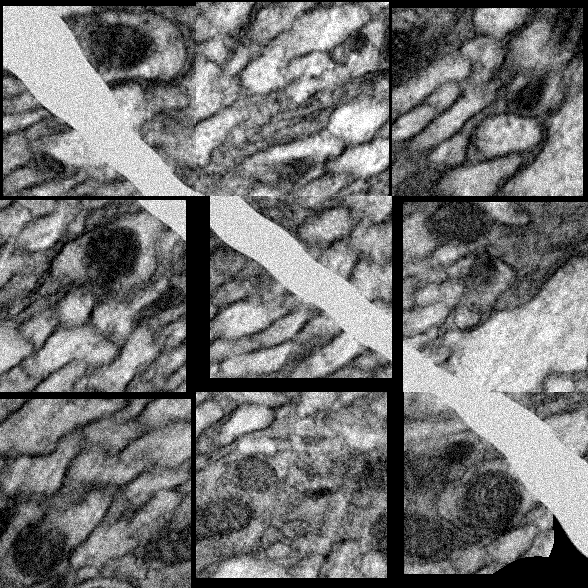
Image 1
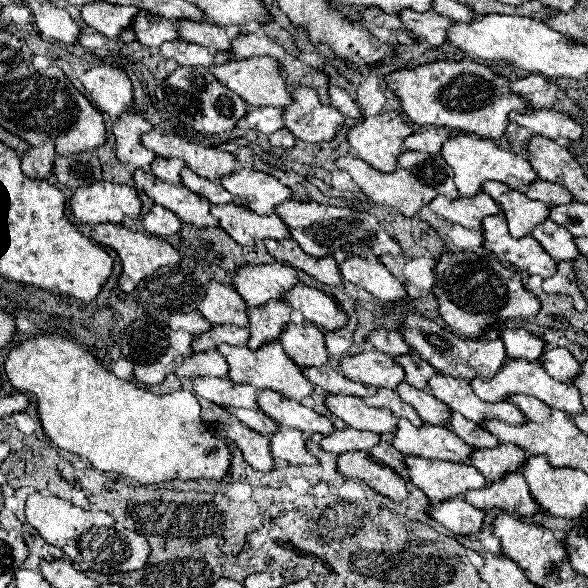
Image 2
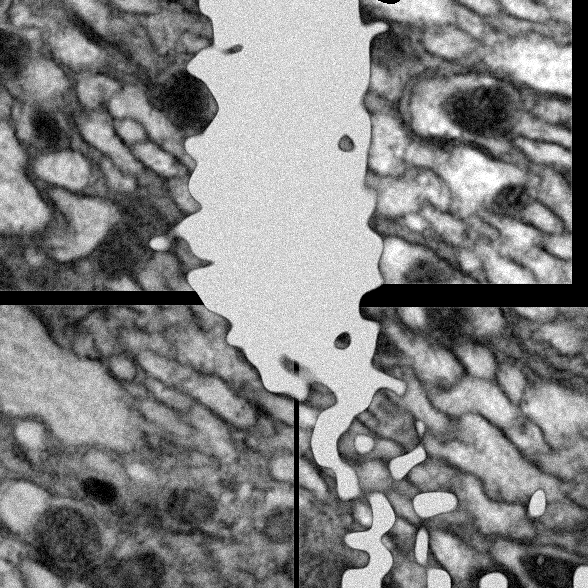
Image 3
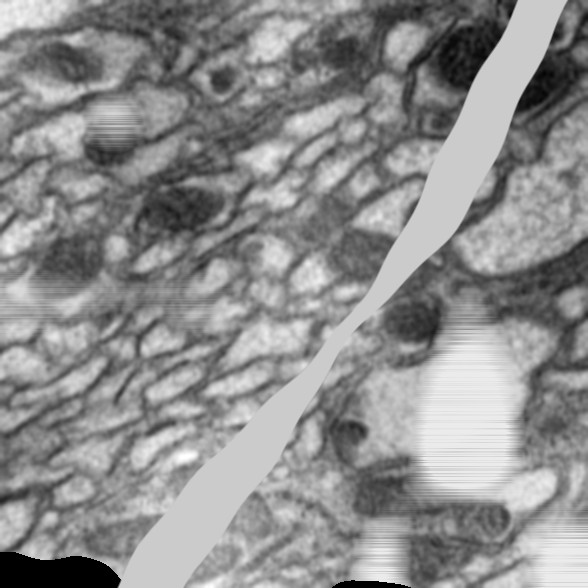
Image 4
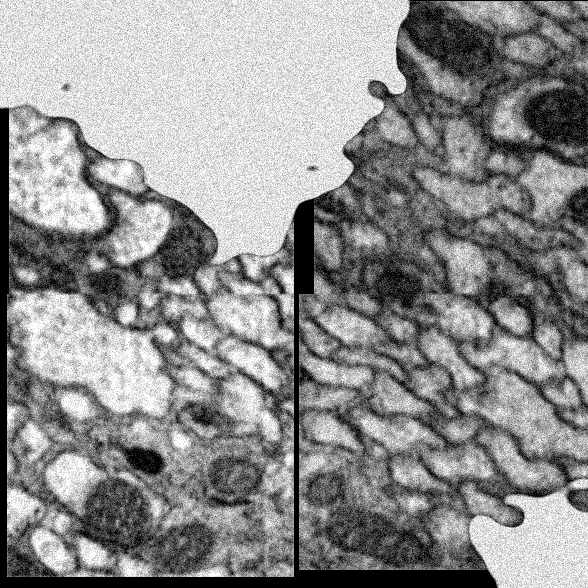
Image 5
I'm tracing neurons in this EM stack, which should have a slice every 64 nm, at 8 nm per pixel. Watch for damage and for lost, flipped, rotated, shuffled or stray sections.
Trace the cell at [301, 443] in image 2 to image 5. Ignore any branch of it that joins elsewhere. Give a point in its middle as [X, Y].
[242, 411]

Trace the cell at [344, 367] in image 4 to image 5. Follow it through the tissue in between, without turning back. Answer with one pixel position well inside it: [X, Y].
[203, 332]

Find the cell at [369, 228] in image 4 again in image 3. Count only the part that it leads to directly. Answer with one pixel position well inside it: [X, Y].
[88, 220]

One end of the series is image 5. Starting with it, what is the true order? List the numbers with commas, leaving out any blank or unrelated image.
5, 3, 1, 2, 4

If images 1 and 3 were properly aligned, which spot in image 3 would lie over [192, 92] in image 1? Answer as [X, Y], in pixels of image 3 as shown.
[390, 142]

